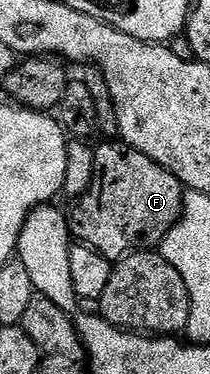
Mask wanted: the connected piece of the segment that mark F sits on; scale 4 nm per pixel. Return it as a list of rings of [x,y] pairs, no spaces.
[[[113,139],[104,143],[106,145],[98,144],[93,150],[95,155],[93,182],[85,196],[76,202],[77,221],[75,217],[71,233],[78,242],[90,245],[92,249],[102,253],[108,261],[116,263],[136,249],[156,250],[160,246],[162,239],[169,234],[171,227],[175,227],[175,223],[181,217],[187,190],[174,173],[167,171],[138,149],[132,149],[129,145],[118,143]]]

